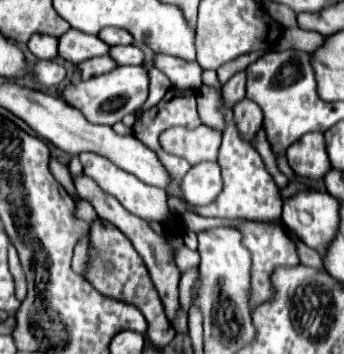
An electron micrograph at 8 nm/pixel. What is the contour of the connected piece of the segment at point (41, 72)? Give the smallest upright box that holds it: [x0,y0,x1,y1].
[34,60,66,86]

